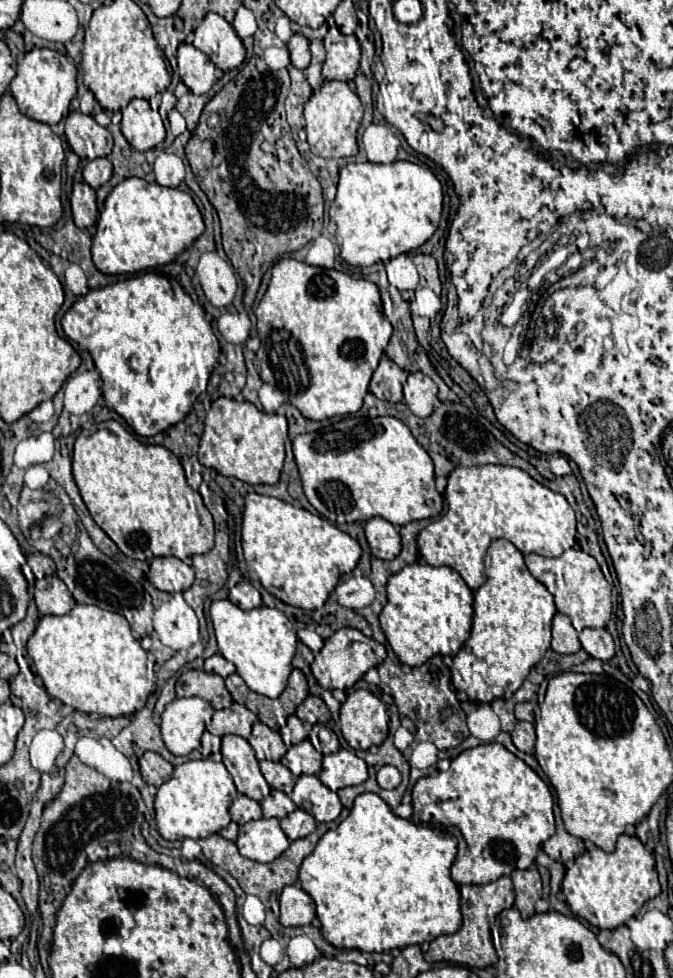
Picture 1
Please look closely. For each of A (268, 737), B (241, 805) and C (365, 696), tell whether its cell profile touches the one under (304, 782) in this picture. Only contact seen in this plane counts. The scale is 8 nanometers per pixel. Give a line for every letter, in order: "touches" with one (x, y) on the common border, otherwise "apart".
A: apart
B: apart
C: apart

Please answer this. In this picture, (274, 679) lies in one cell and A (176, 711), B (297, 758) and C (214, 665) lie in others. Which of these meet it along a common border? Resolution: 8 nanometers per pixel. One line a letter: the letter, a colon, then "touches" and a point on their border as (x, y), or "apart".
A: apart
B: apart
C: touches (228, 660)

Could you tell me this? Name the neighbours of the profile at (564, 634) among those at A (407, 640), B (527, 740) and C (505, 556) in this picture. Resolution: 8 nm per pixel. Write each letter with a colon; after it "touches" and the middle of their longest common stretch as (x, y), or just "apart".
A: apart
B: apart
C: touches (551, 630)

